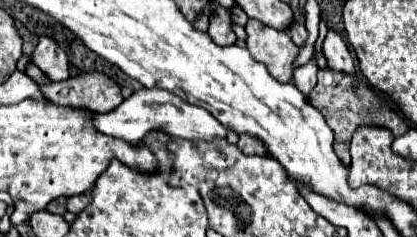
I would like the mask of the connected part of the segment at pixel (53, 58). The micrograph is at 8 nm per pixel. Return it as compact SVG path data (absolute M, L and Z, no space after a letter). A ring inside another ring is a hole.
M41 36L31 56L31 62L49 78L49 82L63 82L69 78L67 54L57 46L55 40Z

